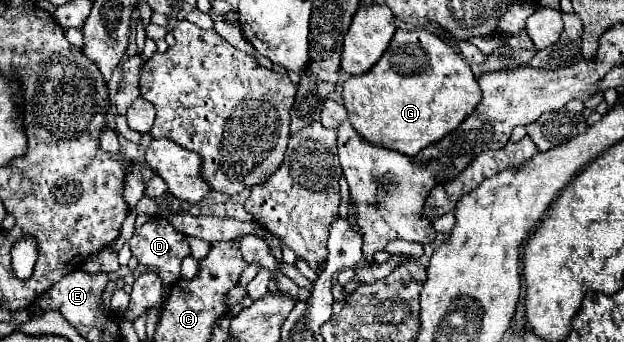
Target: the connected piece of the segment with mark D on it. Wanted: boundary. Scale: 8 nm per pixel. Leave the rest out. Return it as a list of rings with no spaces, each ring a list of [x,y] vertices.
[[[153,217],[129,239],[131,253],[141,265],[157,269],[163,283],[179,279],[181,261],[191,253],[183,233],[179,233],[165,217]]]

